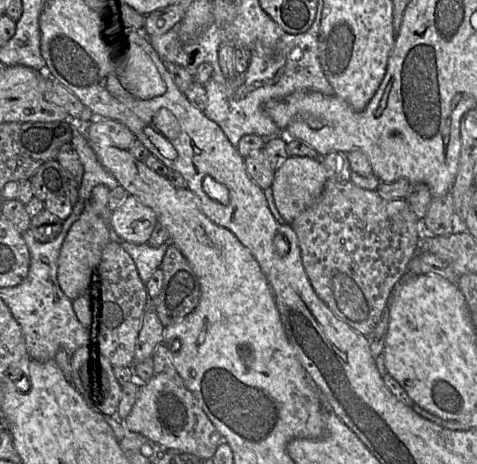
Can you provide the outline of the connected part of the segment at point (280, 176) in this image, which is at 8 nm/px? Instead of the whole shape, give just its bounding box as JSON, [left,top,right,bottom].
[271,156,328,224]

